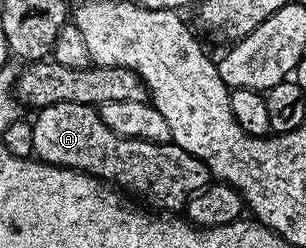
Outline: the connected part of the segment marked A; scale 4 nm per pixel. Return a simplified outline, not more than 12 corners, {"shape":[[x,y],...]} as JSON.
{"shape":[[94,106],[36,110],[33,157],[180,210],[209,168],[115,135]]}

